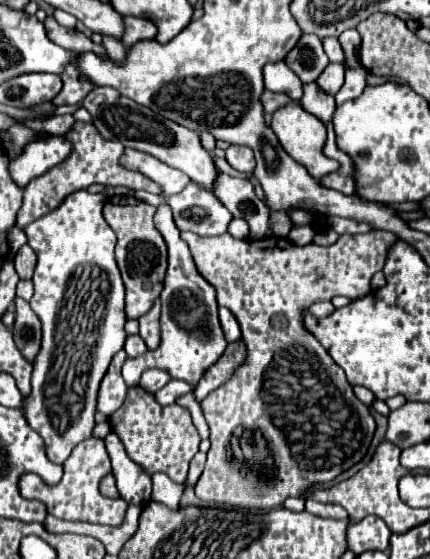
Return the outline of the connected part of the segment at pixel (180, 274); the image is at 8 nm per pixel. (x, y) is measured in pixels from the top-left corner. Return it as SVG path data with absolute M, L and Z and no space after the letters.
M166 203L156 207L154 215L154 225L162 233L166 245L168 245L168 271L164 279L164 289L160 293L160 303L162 303L162 317L160 317L160 345L154 351L146 351L144 355L130 359L122 367L122 377L128 385L136 385L142 371L146 369L162 369L166 371L172 379L182 379L192 389L196 389L198 381L202 379L204 371L220 359L220 355L226 351L226 337L218 319L218 303L216 303L216 289L200 277L190 249L186 241L180 239L180 231L172 221L172 211L168 209Z

